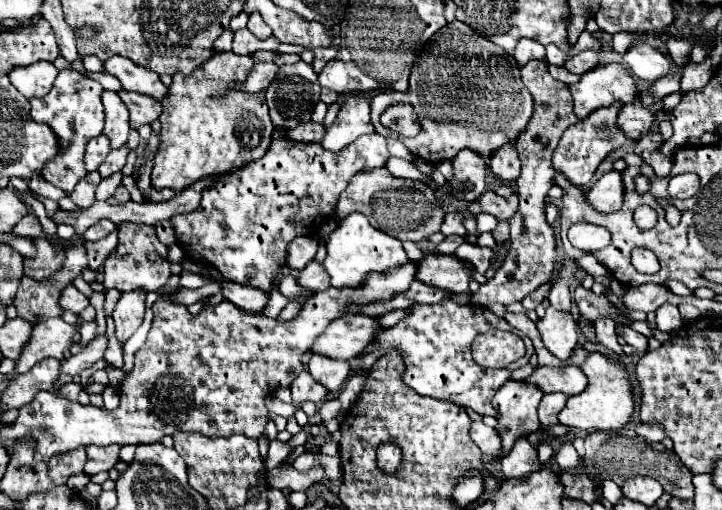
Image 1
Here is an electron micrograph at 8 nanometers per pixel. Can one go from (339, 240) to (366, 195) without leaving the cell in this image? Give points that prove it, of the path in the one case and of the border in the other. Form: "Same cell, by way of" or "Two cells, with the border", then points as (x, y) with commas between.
Two cells, with the border (339, 222), (345, 220), (353, 212), (360, 212), (369, 219), (369, 222), (377, 230), (402, 241)

